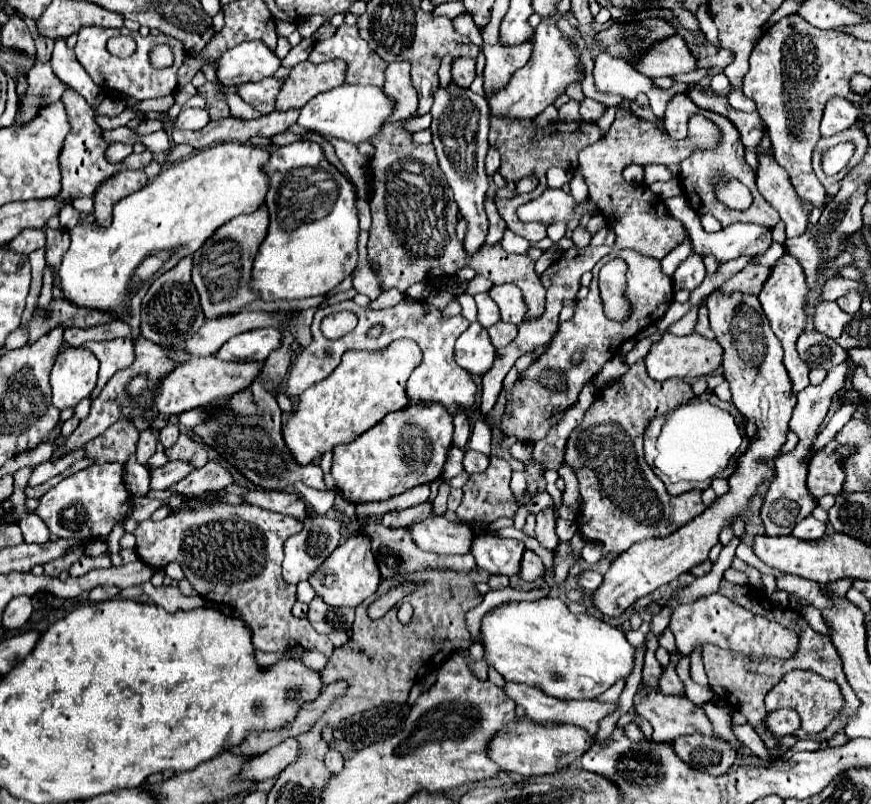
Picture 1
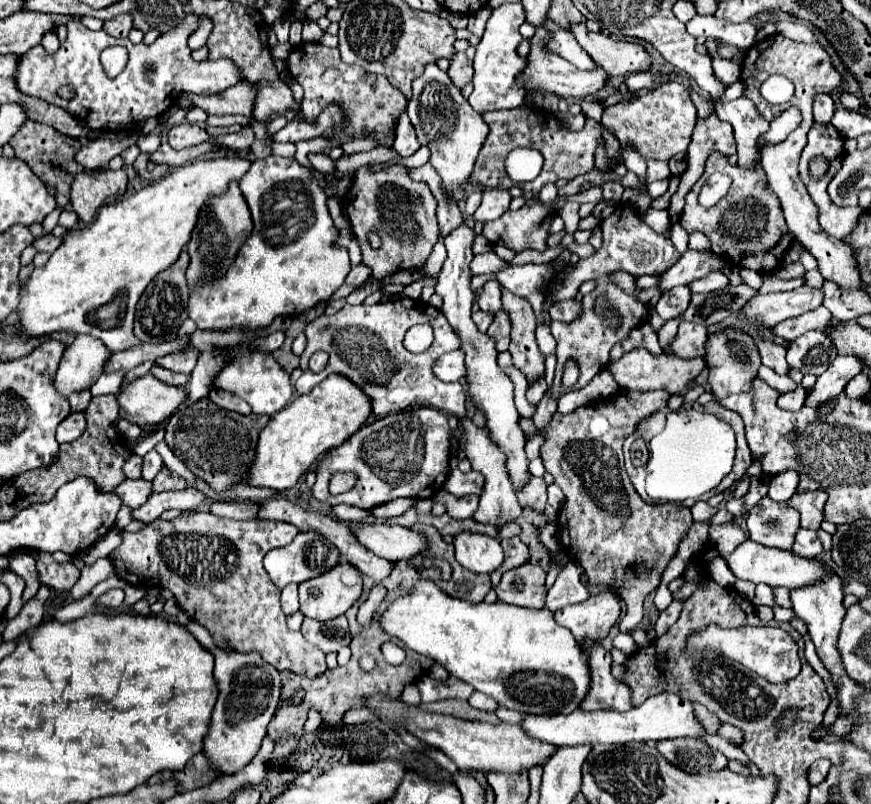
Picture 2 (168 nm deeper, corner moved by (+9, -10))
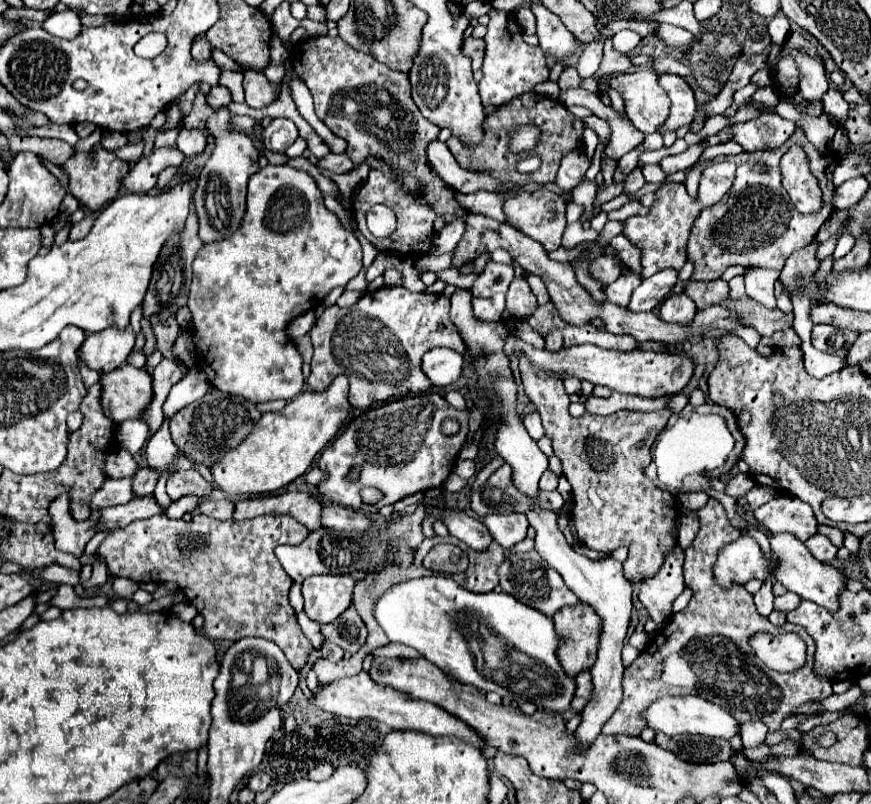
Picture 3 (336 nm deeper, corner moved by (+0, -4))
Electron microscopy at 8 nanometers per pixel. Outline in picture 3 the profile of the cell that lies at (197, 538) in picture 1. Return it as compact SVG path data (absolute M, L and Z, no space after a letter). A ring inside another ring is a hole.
M193 513L191 521L185 519L169 519L167 515L153 515L143 521L135 521L123 529L115 529L97 549L97 553L107 561L107 567L111 575L115 577L127 577L137 583L143 581L167 581L167 583L177 583L181 585L181 591L185 593L185 599L189 605L193 605L199 615L203 615L203 635L209 639L229 639L229 641L239 641L241 637L263 637L281 647L289 663L301 671L307 661L311 651L311 641L303 635L299 623L297 623L297 613L289 605L289 587L291 587L291 577L283 571L281 563L277 561L273 549L281 543L289 545L299 545L305 537L309 535L307 527L303 527L299 521L283 515L283 517L253 517L247 521L219 521L211 519L203 513Z

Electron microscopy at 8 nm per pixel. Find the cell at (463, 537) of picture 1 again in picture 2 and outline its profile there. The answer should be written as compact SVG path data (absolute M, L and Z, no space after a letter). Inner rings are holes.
M366 521L356 531L352 531L356 541L370 549L374 555L384 557L388 561L402 561L410 559L416 553L422 553L426 549L426 537L390 523L378 523L378 521Z

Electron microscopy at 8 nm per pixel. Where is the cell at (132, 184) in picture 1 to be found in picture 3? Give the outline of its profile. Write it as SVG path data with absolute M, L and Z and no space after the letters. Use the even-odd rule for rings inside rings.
M97 149L95 155L95 165L89 163L89 155L87 153L75 153L65 165L61 165L65 169L65 173L69 173L69 193L87 209L87 211L101 211L109 201L113 201L119 195L121 189L121 181L123 177L129 175L129 163L121 161L115 157L115 153L107 151L107 149Z

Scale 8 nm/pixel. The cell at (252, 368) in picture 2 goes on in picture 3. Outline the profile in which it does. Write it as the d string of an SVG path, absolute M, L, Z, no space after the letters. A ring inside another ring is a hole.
M267 165L263 169L259 169L257 173L251 175L249 181L249 191L247 191L247 213L243 217L241 227L225 241L219 243L209 243L205 245L199 255L193 261L193 281L191 281L191 289L189 289L189 303L187 307L193 313L193 341L197 347L197 365L207 373L209 381L225 391L225 393L233 393L233 395L241 395L253 403L261 403L261 401L273 401L273 399L285 399L291 401L295 395L299 395L303 391L303 375L301 375L301 367L303 367L303 359L299 355L299 351L295 349L293 341L285 335L285 327L291 319L303 315L303 311L311 311L319 305L319 299L327 297L331 293L331 289L335 287L345 287L357 273L361 271L361 245L357 241L355 235L351 235L349 231L343 229L343 225L339 223L339 219L325 207L323 203L323 195L315 183L315 179L307 173L307 171L299 171L293 169L289 165Z

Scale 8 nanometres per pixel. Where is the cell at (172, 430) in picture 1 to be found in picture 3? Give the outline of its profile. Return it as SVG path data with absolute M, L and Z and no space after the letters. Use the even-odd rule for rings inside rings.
M141 467L133 477L133 491L135 495L153 495L157 485L157 475L153 467Z

